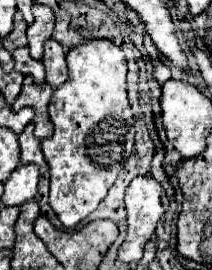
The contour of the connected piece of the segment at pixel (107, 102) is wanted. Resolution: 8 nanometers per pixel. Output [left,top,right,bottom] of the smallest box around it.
[42,40,134,228]

